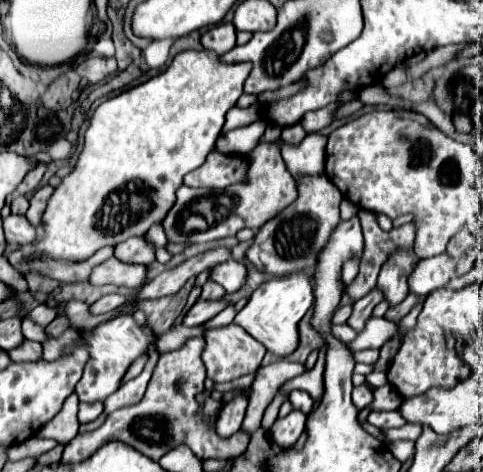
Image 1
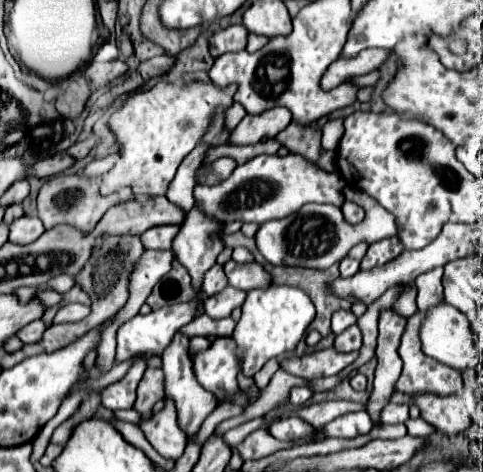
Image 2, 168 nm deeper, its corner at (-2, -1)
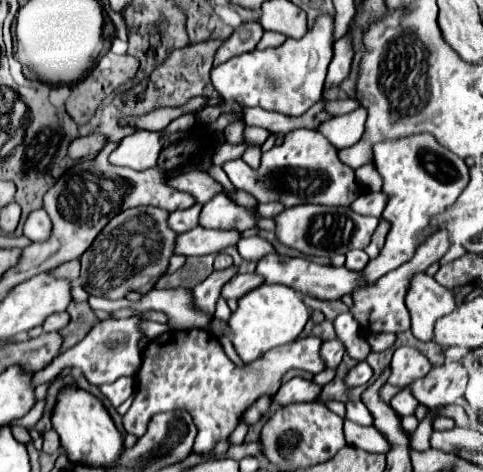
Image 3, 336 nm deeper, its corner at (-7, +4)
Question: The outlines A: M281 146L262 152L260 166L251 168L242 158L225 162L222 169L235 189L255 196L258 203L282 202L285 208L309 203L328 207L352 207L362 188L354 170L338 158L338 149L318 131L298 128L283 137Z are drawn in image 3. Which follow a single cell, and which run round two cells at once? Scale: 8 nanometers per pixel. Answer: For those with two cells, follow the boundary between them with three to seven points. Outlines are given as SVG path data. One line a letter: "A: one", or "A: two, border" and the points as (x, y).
A: one

